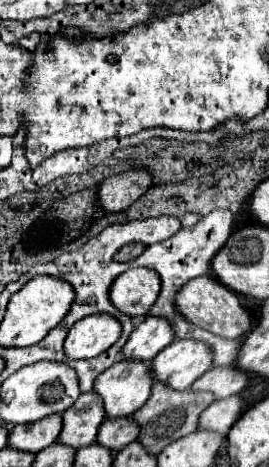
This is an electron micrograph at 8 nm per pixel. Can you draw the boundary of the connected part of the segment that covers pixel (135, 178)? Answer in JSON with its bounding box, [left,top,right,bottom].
[98,170,152,212]

